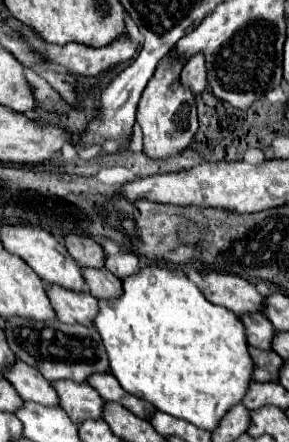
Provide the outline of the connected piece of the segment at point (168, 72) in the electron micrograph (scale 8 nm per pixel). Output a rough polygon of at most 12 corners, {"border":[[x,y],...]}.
{"border":[[158,62],[138,102],[148,158],[182,154],[198,130],[182,66]]}

